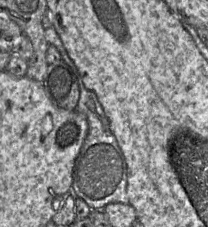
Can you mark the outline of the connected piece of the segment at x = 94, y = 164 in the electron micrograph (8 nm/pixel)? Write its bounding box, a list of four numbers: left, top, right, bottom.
[45,27,129,210]

